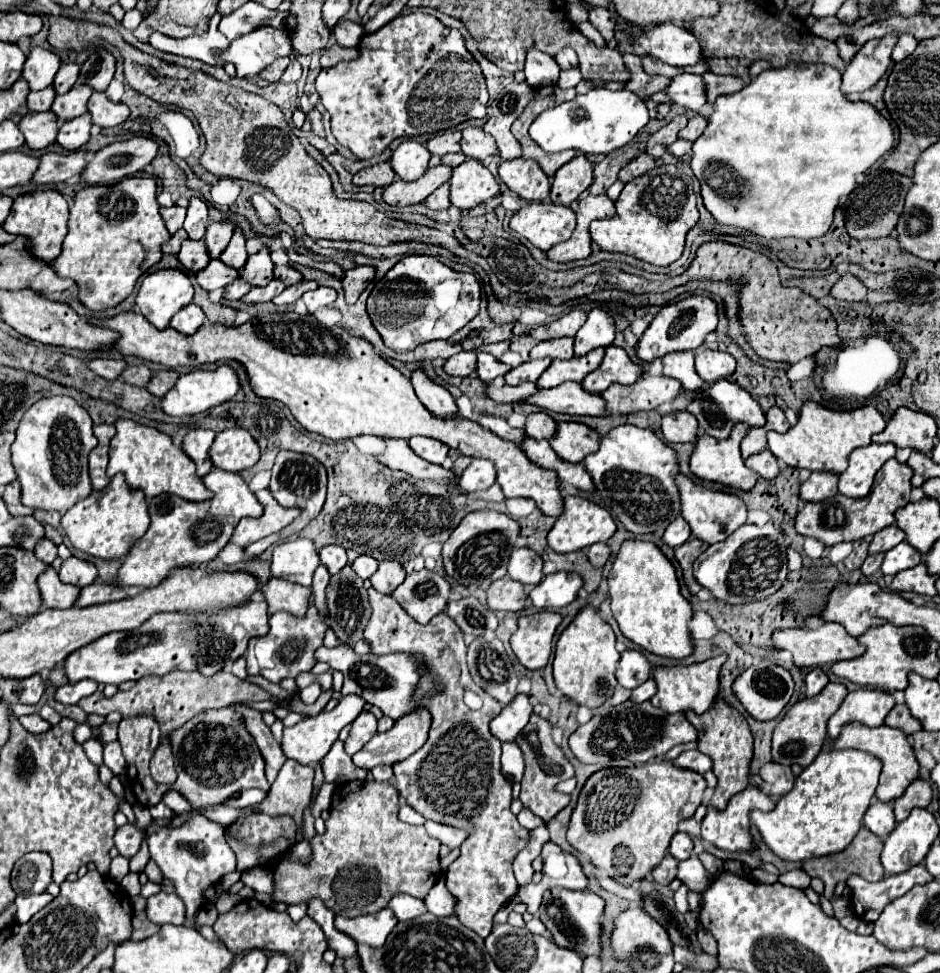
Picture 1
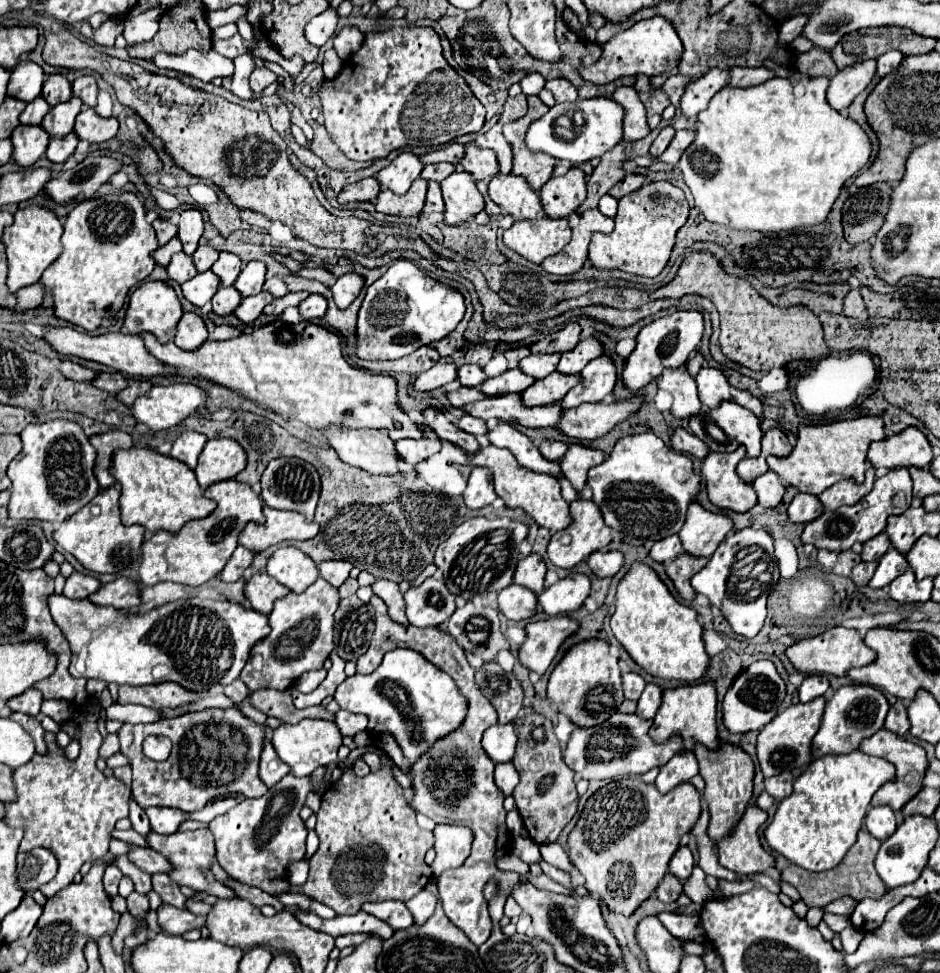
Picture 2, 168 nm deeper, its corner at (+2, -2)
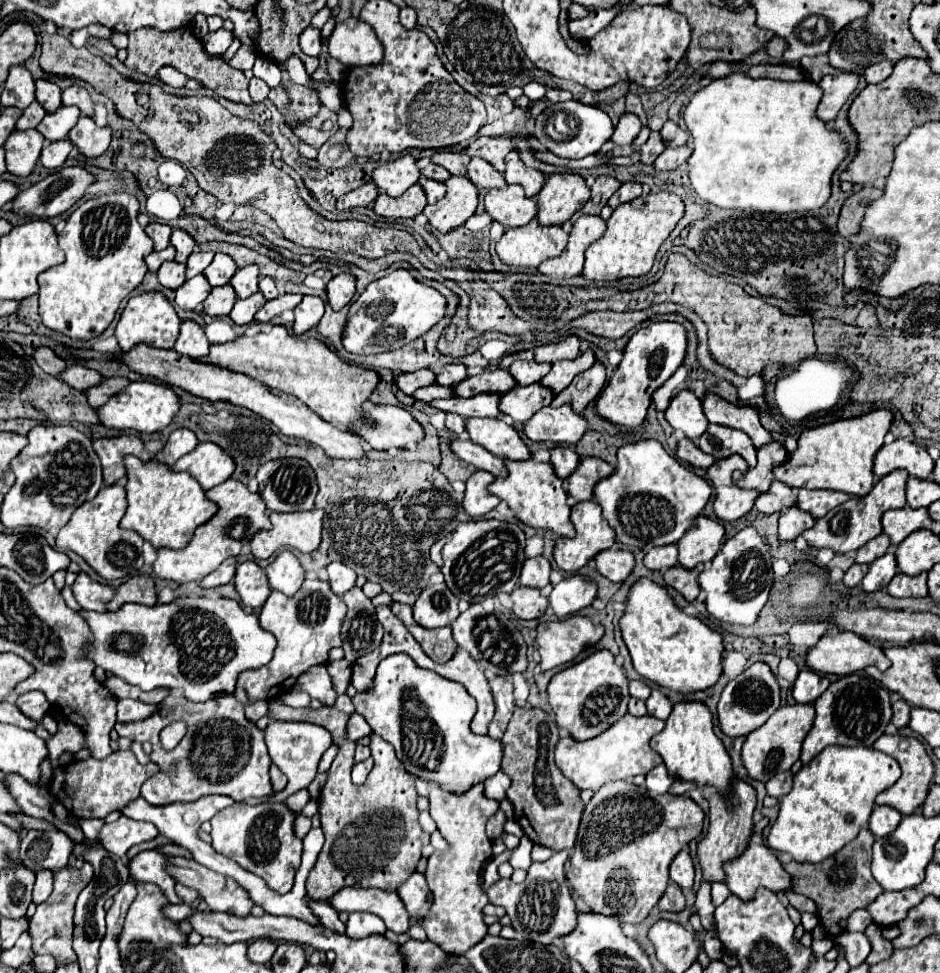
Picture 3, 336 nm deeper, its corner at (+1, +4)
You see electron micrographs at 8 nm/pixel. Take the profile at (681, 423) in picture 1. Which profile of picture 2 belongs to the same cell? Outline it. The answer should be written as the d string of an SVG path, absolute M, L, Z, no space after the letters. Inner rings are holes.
M677 428L673 432L673 436L671 436L671 448L679 450L683 454L691 454L691 456L695 456L699 460L703 460L709 454L707 446L701 440L697 440L695 434L687 432L685 428Z

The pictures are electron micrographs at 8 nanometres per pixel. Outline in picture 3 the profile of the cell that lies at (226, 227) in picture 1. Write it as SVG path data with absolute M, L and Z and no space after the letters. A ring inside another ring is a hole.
M198 250L192 252L188 256L188 262L186 262L186 266L188 266L186 278L192 278L196 274L202 274L206 270L206 266L212 262L212 258L214 258L214 252L198 252Z

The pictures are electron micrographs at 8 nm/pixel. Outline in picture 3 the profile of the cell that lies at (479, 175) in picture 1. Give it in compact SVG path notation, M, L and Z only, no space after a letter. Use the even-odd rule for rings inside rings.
M452 176L446 180L446 188L446 196L424 210L430 226L440 232L450 232L462 226L478 206L478 188L470 182L470 178Z

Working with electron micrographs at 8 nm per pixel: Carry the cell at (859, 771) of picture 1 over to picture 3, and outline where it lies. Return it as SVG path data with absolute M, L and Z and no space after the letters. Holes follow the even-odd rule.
M828 746L794 776L794 788L780 798L780 812L768 834L768 846L788 852L796 862L818 864L848 842L868 822L874 798L900 778L900 764L874 748Z

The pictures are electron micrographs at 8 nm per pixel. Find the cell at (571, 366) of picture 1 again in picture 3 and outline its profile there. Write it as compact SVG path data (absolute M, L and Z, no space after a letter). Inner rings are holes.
M540 382L532 386L516 386L500 398L500 410L510 414L516 422L528 422L540 408L552 402L552 390Z

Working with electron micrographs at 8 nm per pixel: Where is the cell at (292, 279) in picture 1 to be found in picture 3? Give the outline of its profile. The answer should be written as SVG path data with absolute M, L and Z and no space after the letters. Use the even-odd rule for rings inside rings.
M262 276L262 278L260 278L260 292L264 294L266 300L272 300L272 298L278 296L278 288L276 288L274 280L268 278L268 276Z

